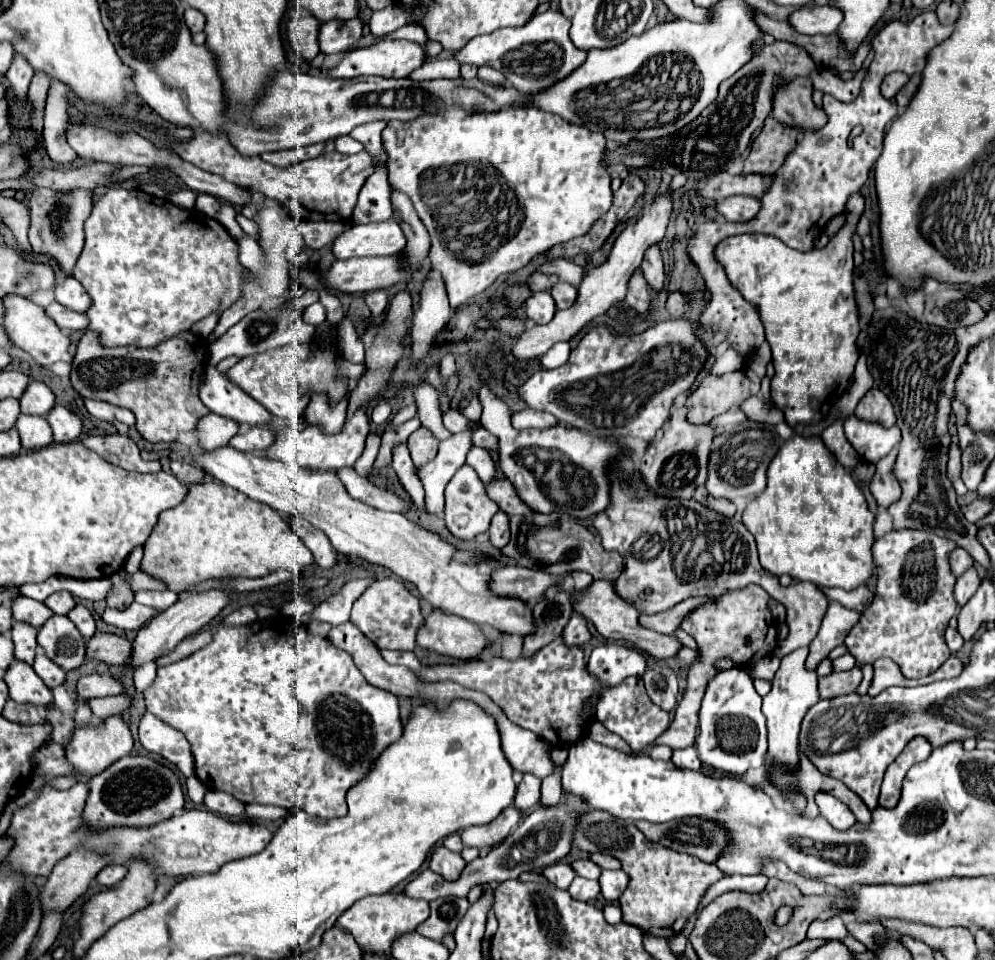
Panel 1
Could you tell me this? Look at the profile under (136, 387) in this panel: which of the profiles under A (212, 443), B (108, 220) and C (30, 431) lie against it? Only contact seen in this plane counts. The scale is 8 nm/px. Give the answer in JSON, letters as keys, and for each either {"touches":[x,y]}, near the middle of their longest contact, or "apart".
{"A":{"touches":[200,417]},"B":{"touches":[132,345]},"C":"apart"}

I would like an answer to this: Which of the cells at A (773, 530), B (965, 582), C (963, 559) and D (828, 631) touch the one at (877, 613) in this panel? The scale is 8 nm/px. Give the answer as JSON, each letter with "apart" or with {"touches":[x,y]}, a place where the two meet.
{"A":{"touches":[874,557]},"B":{"touches":[954,593]},"C":{"touches":[950,563]},"D":{"touches":[852,627]}}

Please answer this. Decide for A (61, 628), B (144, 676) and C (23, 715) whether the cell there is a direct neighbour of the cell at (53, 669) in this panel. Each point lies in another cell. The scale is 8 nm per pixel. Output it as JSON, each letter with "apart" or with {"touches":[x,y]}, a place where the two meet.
{"A":{"touches":[52,660]},"B":"apart","C":"apart"}

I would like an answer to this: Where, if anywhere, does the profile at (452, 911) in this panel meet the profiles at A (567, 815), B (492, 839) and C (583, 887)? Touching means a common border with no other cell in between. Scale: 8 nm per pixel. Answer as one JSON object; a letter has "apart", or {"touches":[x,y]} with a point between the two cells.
{"A":{"touches":[448,896]},"B":"apart","C":"apart"}

